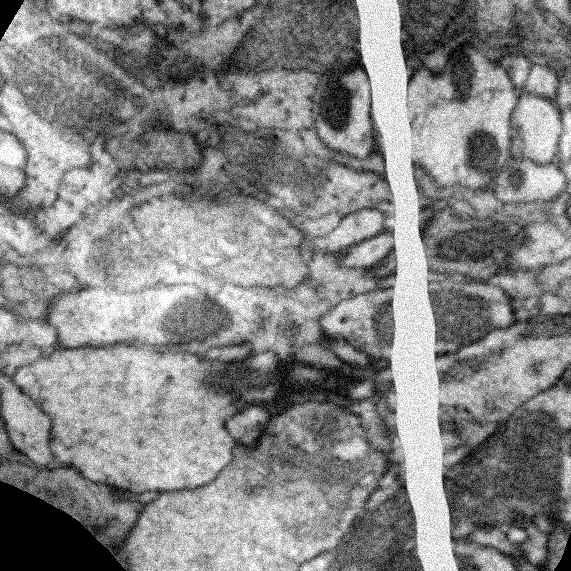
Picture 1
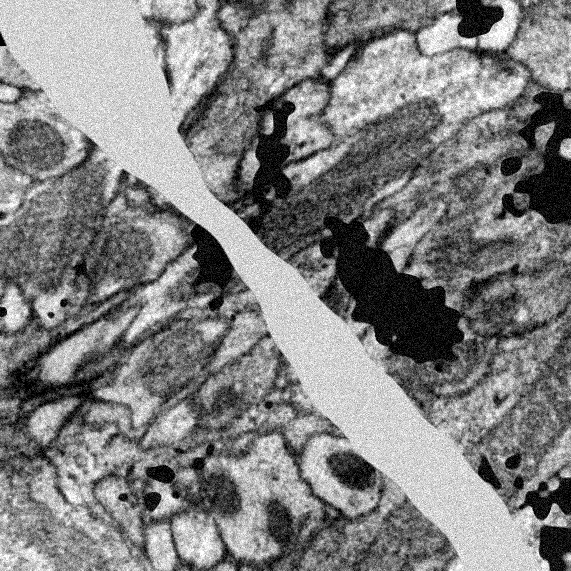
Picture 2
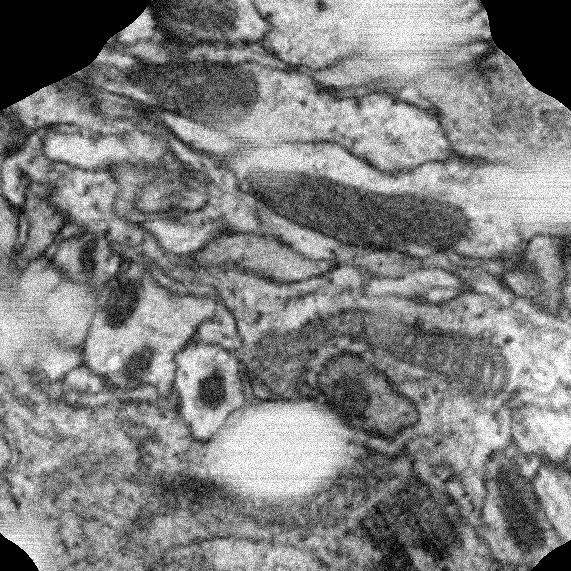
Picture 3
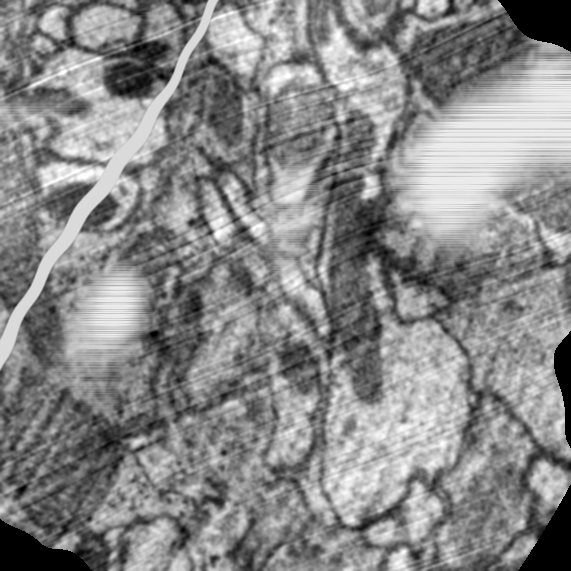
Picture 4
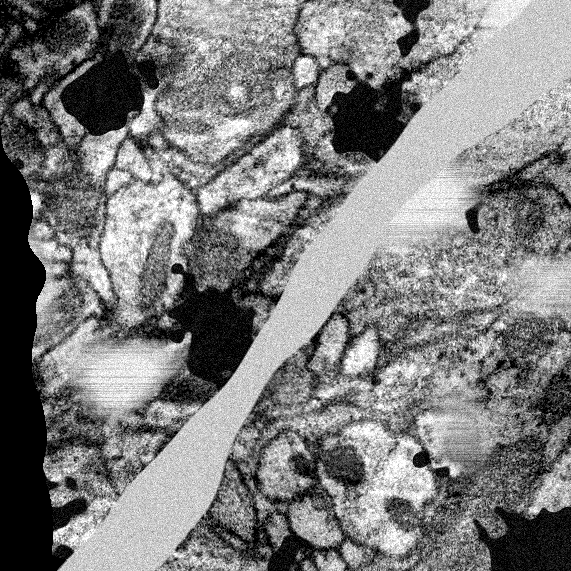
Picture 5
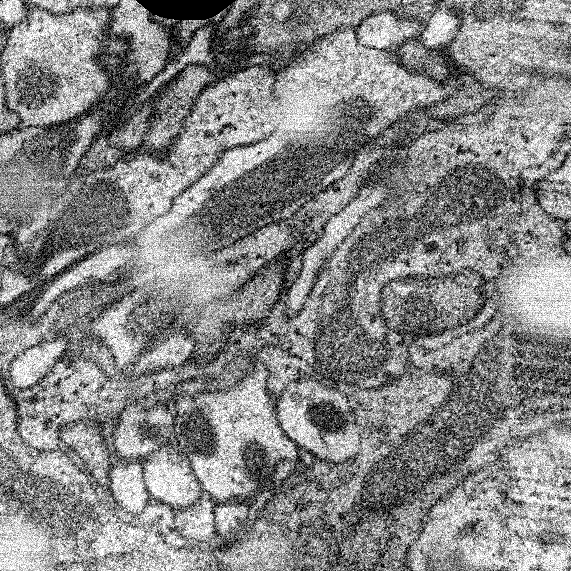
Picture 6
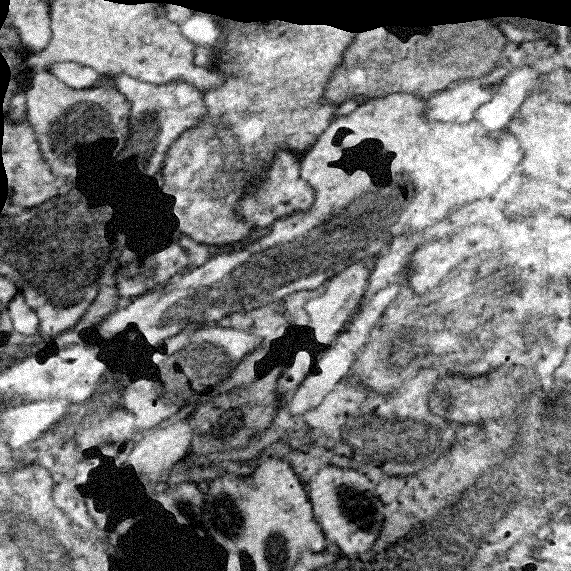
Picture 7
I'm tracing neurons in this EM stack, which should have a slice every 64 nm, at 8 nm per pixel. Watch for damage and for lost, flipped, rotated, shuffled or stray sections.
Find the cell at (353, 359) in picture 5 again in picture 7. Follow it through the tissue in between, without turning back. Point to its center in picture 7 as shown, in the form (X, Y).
(334, 365)

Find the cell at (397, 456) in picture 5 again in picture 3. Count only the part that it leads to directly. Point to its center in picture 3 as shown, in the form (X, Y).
(138, 328)

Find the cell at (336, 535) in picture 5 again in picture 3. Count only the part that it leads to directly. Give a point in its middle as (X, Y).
(70, 306)

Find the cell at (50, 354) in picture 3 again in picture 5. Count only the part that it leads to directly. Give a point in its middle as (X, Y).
(330, 563)

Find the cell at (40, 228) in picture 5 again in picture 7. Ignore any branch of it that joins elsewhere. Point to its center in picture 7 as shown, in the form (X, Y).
(6, 290)

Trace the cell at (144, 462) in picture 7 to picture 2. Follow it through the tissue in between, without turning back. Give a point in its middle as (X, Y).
(175, 424)

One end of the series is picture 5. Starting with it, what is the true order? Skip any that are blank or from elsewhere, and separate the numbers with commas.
5, 1, 4, 7, 2, 6, 3

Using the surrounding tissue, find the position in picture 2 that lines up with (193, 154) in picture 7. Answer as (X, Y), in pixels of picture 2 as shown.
(214, 104)

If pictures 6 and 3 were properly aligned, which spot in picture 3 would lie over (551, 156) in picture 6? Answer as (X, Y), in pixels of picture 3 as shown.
(555, 405)

